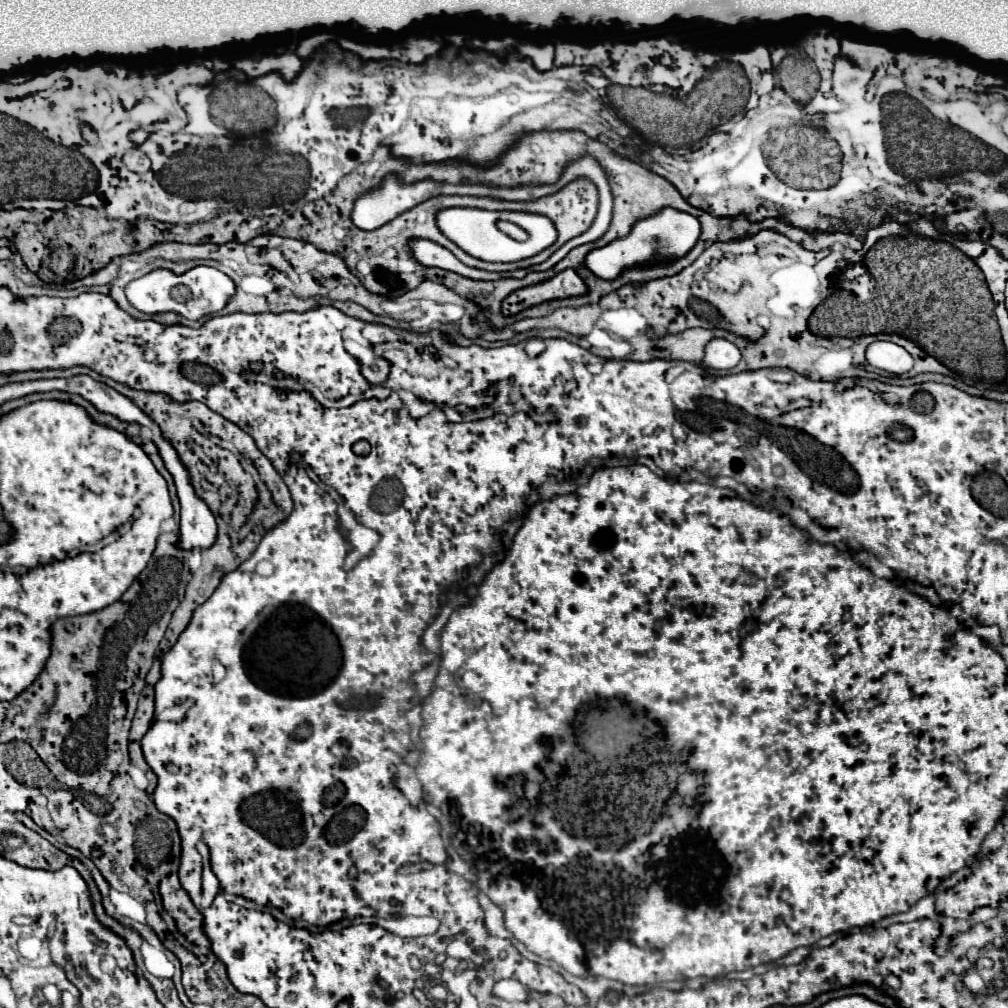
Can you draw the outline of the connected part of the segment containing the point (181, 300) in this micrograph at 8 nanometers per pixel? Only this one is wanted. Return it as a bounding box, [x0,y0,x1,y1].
[126,265,236,319]

